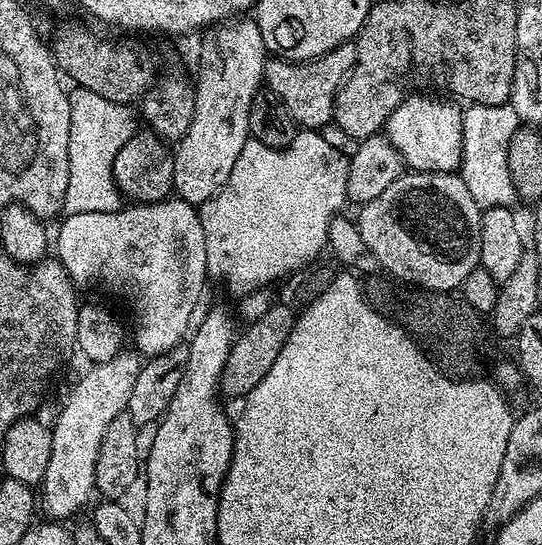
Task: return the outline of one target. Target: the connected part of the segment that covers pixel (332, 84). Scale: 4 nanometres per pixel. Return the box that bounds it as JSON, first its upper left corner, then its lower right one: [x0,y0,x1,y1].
[264,44,356,131]

